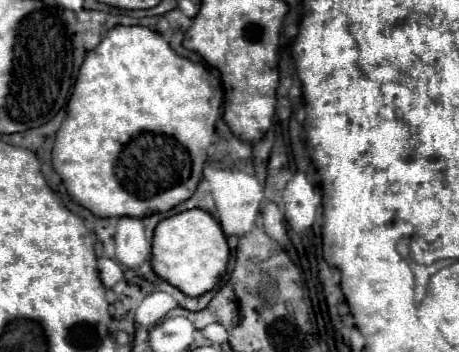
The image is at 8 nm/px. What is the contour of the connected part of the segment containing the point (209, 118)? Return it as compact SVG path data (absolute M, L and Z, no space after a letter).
M116 26L104 36L104 40L98 44L98 48L94 48L92 52L86 54L84 64L80 66L80 72L78 72L78 78L74 84L74 92L68 100L68 108L66 108L68 114L56 134L56 142L54 142L54 150L52 150L52 166L60 174L70 198L76 204L88 208L94 216L100 216L100 218L110 218L110 216L144 218L154 212L168 212L174 206L188 200L196 192L198 182L202 180L202 168L206 162L206 152L215 140L216 121L220 116L223 96L222 84L216 80L212 70L208 70L204 64L196 64L188 58L178 56L158 32L144 28L144 26Z

